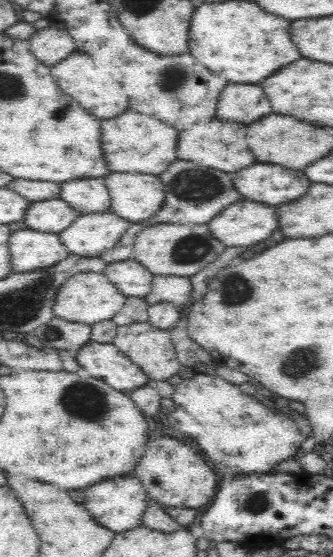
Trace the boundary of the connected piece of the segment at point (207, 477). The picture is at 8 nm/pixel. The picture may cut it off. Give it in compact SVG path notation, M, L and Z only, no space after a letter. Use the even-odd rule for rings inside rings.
M167 435L149 439L146 447L145 455L135 465L135 475L141 479L149 497L157 499L157 503L161 505L187 509L198 509L213 499L217 491L215 473L205 465L199 455L195 455L198 450L189 449L189 446L177 438Z

